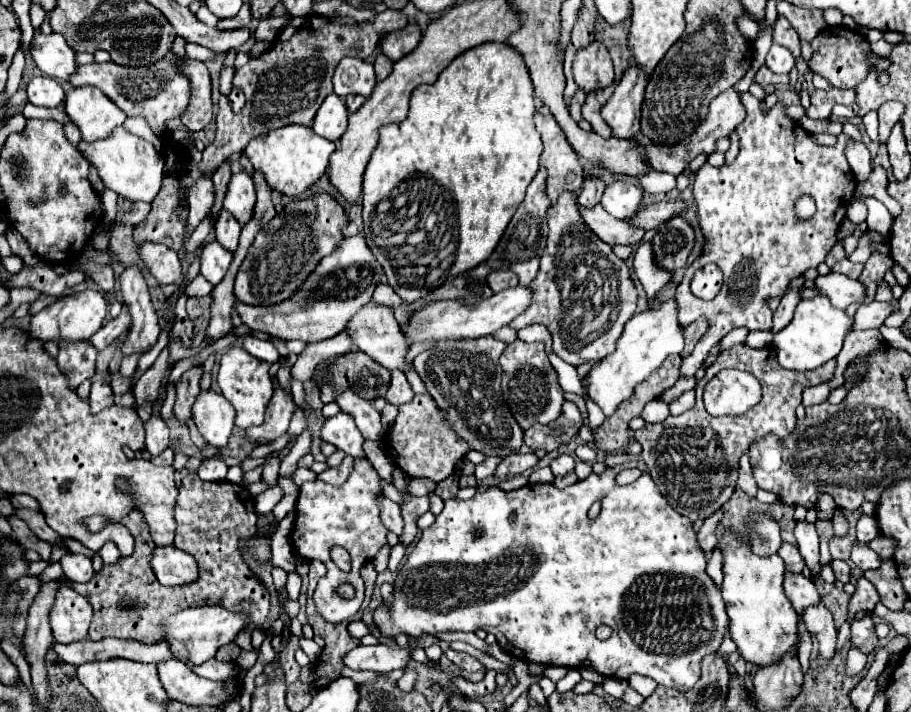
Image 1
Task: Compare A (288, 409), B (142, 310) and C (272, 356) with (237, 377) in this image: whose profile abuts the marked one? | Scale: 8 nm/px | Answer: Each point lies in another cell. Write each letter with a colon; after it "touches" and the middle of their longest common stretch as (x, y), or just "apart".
A: touches (265, 408)
B: apart
C: touches (255, 357)

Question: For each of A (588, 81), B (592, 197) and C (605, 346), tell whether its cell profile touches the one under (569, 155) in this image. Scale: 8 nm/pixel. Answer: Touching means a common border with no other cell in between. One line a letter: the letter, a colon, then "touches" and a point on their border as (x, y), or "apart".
A: apart
B: touches (583, 182)
C: touches (565, 190)

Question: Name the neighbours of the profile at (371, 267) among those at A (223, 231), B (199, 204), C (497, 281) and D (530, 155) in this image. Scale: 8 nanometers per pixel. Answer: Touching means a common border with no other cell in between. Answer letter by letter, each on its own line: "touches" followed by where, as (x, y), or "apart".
A: apart
B: apart
C: apart
D: touches (372, 253)

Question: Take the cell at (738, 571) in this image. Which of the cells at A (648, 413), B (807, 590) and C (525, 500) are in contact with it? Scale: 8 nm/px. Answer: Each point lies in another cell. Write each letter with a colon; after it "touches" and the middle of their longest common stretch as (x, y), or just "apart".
A: apart
B: touches (787, 596)
C: touches (725, 609)

